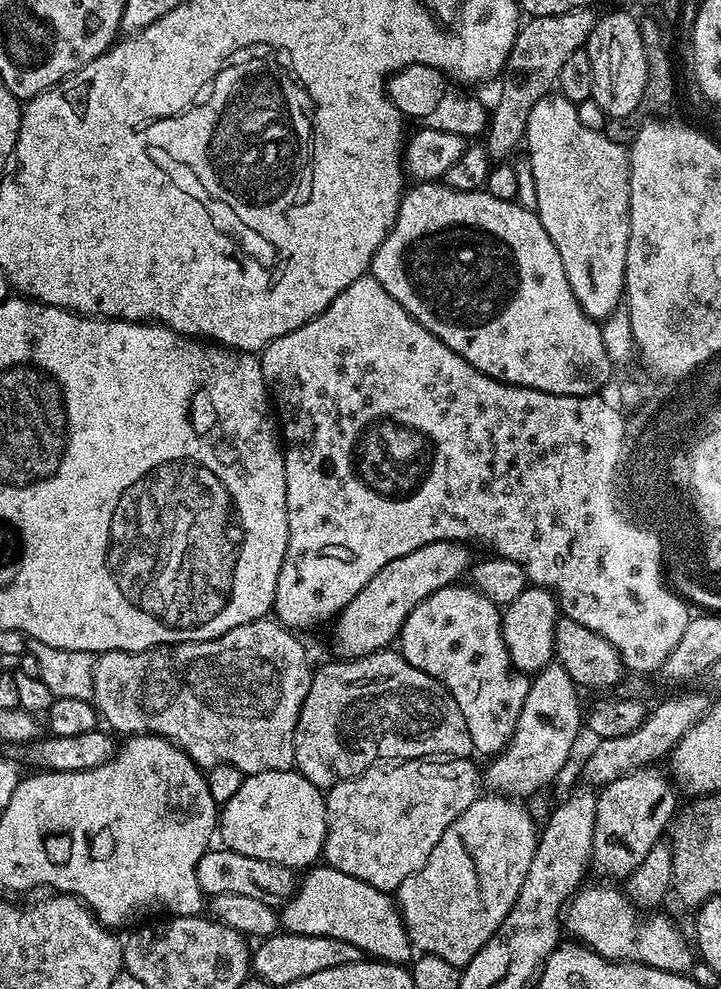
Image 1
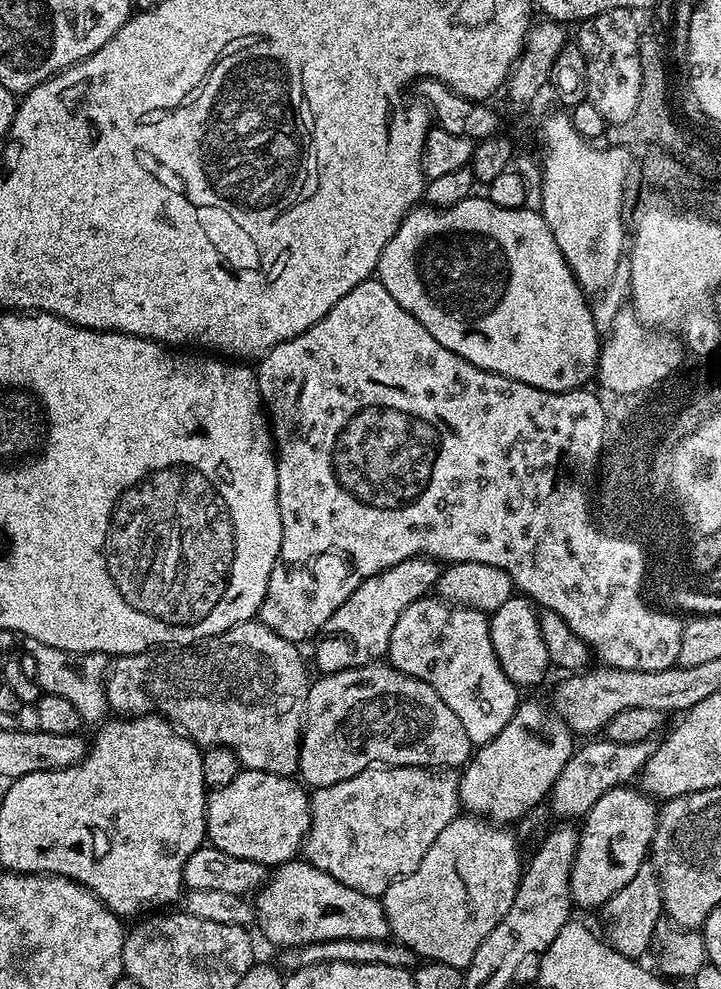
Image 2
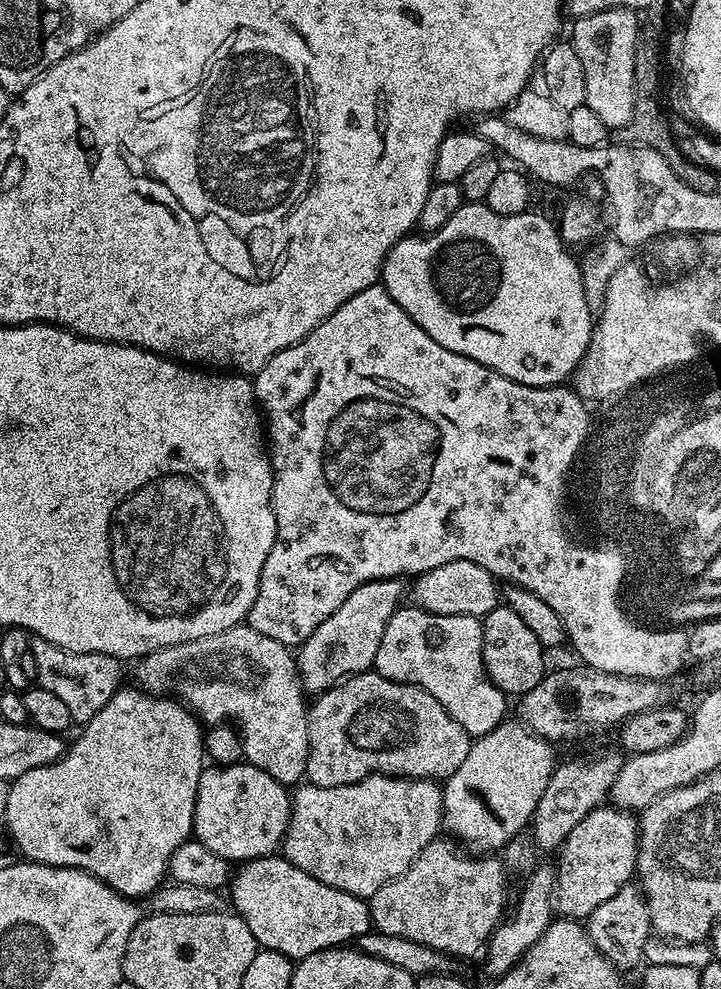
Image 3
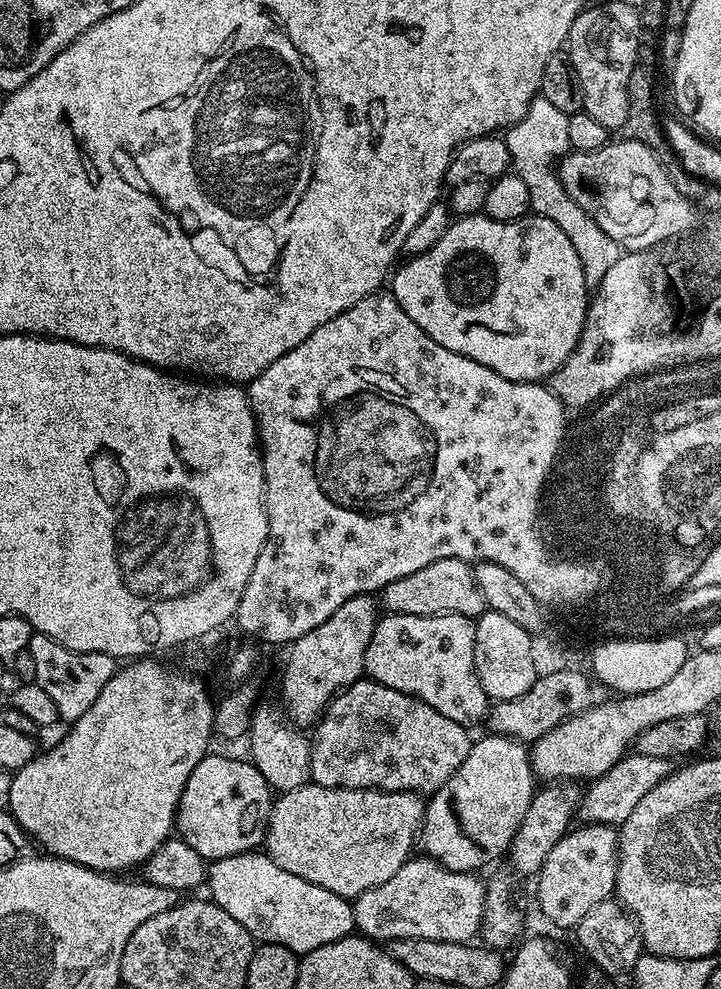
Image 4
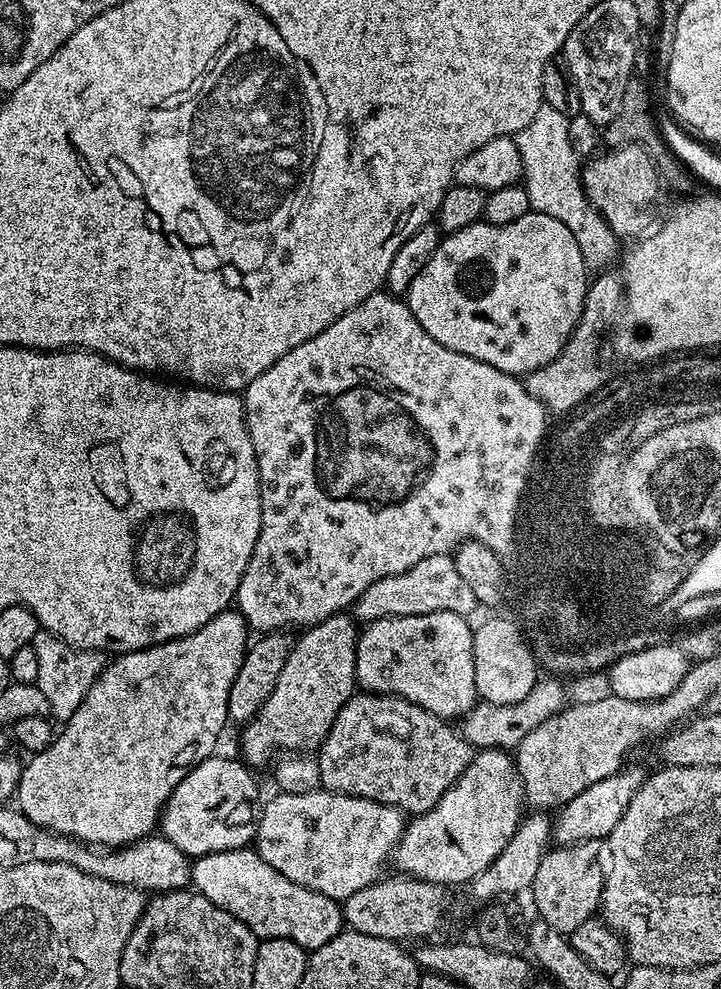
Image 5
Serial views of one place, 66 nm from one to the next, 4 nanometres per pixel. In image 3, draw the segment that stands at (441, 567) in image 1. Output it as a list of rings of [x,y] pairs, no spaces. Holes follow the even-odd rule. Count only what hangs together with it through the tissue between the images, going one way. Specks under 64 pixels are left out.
[[[393,578],[390,580],[371,580],[368,584],[358,586],[306,642],[299,645],[295,653],[296,671],[300,673],[300,686],[308,694],[319,694],[325,692],[328,688],[339,684],[341,680],[347,680],[350,676],[356,676],[359,672],[366,672],[372,668],[374,654],[378,652],[378,642],[382,642],[382,634],[386,630],[386,622],[395,614],[397,608],[401,607],[402,599],[406,596],[406,584],[403,579]]]

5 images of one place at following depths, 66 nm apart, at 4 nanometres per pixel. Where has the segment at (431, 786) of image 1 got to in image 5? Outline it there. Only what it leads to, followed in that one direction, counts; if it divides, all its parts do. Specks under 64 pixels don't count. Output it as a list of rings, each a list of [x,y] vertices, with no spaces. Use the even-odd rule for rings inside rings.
[[[317,790],[306,794],[280,792],[273,800],[262,804],[255,823],[254,851],[278,874],[290,878],[303,888],[314,890],[331,900],[342,902],[350,894],[358,894],[366,886],[375,884],[381,875],[380,867],[391,857],[393,848],[400,841],[406,823],[405,813],[389,804],[380,804],[377,800],[347,796],[341,792]]]

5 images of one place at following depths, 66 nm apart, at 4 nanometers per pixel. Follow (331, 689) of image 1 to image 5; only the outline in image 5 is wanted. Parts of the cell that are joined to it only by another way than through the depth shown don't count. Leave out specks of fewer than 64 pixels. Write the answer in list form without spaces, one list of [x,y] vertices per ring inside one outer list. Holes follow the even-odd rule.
[[[353,694],[338,710],[315,757],[320,783],[329,792],[341,792],[389,804],[405,814],[428,812],[450,790],[473,758],[474,749],[449,721],[391,694]]]

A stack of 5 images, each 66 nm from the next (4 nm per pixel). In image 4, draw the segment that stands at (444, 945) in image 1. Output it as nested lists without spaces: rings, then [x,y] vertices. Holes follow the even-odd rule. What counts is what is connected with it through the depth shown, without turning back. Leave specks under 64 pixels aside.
[[[423,854],[409,858],[394,878],[386,878],[386,882],[366,890],[351,901],[355,931],[377,942],[430,938],[469,943],[480,931],[483,903],[486,902],[485,881],[478,877],[470,872],[450,870]]]

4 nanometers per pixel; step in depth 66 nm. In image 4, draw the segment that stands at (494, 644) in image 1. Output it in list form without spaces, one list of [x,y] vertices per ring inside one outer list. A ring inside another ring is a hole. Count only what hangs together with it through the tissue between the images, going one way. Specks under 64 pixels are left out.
[[[384,614],[377,619],[374,634],[370,634],[370,642],[364,654],[364,676],[378,682],[382,686],[390,686],[390,690],[398,690],[402,694],[416,696],[426,706],[434,706],[438,714],[450,718],[450,722],[458,722],[465,726],[473,726],[485,719],[490,707],[488,695],[482,690],[474,666],[474,630],[475,623],[467,616],[446,614],[445,616],[415,616],[402,614],[393,616]]]

